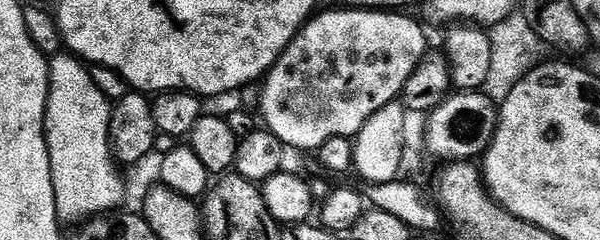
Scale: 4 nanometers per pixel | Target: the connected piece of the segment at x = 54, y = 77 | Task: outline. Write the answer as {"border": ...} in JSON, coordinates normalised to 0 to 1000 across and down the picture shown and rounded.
{"border":[[[90,233],[82,254],[75,592],[82,617],[95,900],[103,925],[140,925],[155,913],[160,888],[192,867],[212,804],[212,763],[165,763],[165,488],[183,488],[185,421],[155,338],[150,292],[127,233],[102,233]]]}

